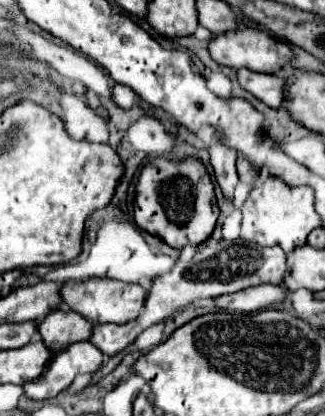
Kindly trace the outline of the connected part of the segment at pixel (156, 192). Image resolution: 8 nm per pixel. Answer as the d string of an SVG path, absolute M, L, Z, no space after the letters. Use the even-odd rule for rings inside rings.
M196 158L150 160L142 168L136 184L134 218L142 230L152 236L158 236L170 248L180 250L186 244L198 246L206 238L210 238L218 220L218 206L214 200L214 184L202 162Z

